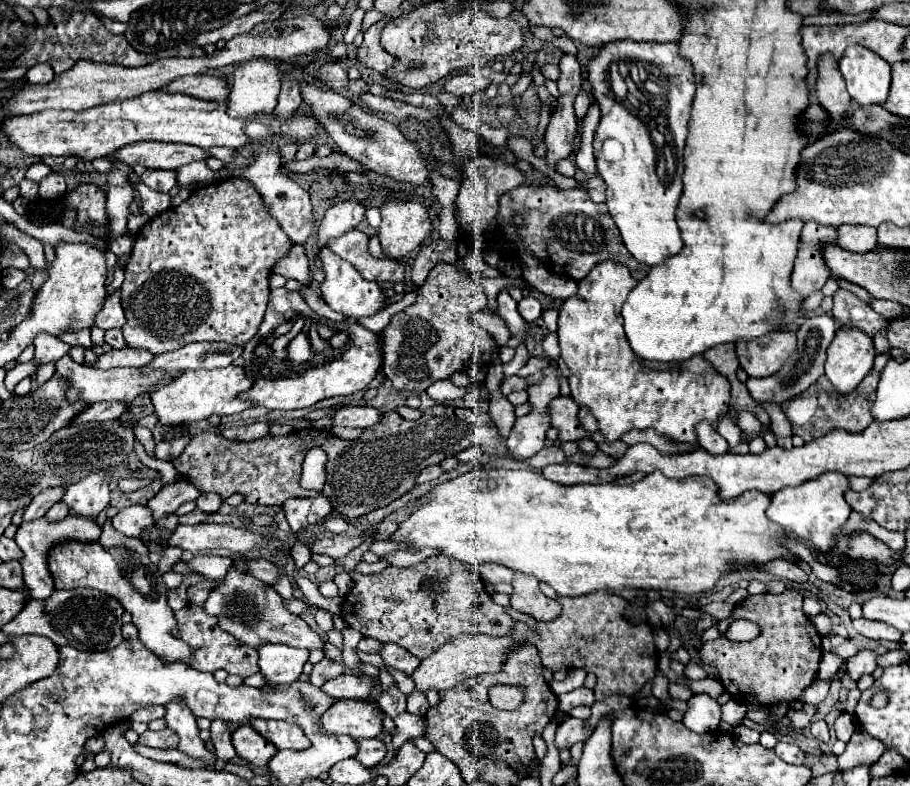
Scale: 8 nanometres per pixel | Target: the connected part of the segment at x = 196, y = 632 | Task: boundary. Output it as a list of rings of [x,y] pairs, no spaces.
[[[185,605],[181,611],[175,611],[175,619],[177,619],[177,627],[171,629],[171,635],[185,641],[191,647],[191,659],[187,661],[189,667],[197,669],[197,671],[217,671],[217,669],[225,669],[231,675],[239,675],[239,677],[249,677],[253,673],[259,671],[257,667],[257,651],[249,649],[249,645],[241,643],[239,639],[235,639],[233,635],[225,633],[219,623],[217,617],[211,617],[203,611],[203,605]]]

